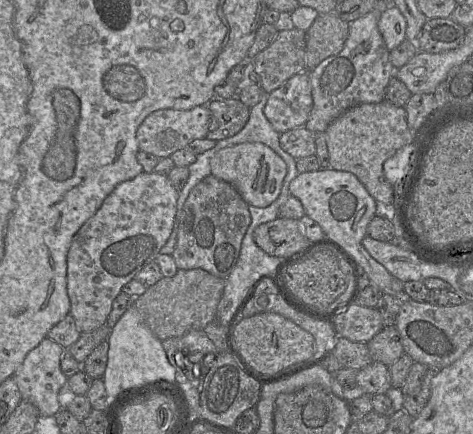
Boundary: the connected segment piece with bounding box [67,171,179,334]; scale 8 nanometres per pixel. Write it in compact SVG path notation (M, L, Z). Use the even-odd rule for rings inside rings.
M144 171L117 185L97 212L76 233L67 254L67 292L70 299L69 315L74 318L82 334L106 324L113 301L122 293L124 285L134 280L142 268L161 254L160 250L173 229L178 193L168 176Z

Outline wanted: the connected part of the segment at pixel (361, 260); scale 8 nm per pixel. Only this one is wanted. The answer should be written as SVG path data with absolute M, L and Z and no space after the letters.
M331 168L315 172L299 173L290 182L289 191L291 196L297 198L302 203L305 215L317 222L327 237L340 243L357 260L361 269L368 276L370 284L378 287L383 293L399 296L401 299L407 296L404 291L404 282L393 276L362 245L362 239L367 235L367 226L376 213L376 201L354 174Z

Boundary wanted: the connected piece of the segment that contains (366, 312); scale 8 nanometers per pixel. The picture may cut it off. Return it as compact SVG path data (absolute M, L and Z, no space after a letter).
M354 304L336 318L336 326L339 337L367 343L384 327L384 322L376 307Z

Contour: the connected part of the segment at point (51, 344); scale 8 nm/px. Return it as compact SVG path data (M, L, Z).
M44 338L26 355L13 376L19 387L22 400L32 403L38 409L40 416L54 416L61 409L58 396L68 381L68 377L62 372L60 365L64 351L67 351L67 348L65 349L49 338Z

